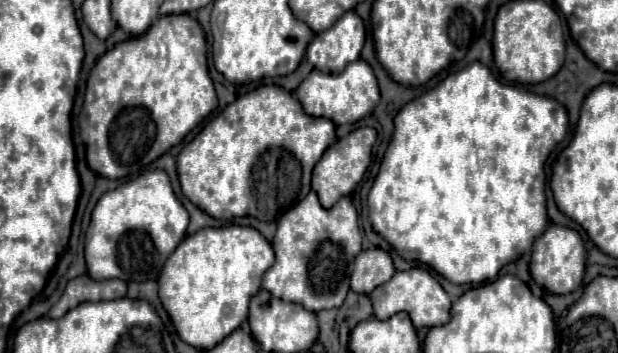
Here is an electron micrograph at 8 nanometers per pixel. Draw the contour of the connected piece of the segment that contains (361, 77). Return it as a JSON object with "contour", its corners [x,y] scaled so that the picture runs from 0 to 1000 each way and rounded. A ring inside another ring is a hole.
{"contour":[[[579,167],[547,212],[528,212],[508,195],[479,252],[479,275],[498,326],[528,331],[544,354],[557,354],[557,348],[576,348],[586,331],[592,331],[615,286],[615,252],[602,190],[589,167]]]}

